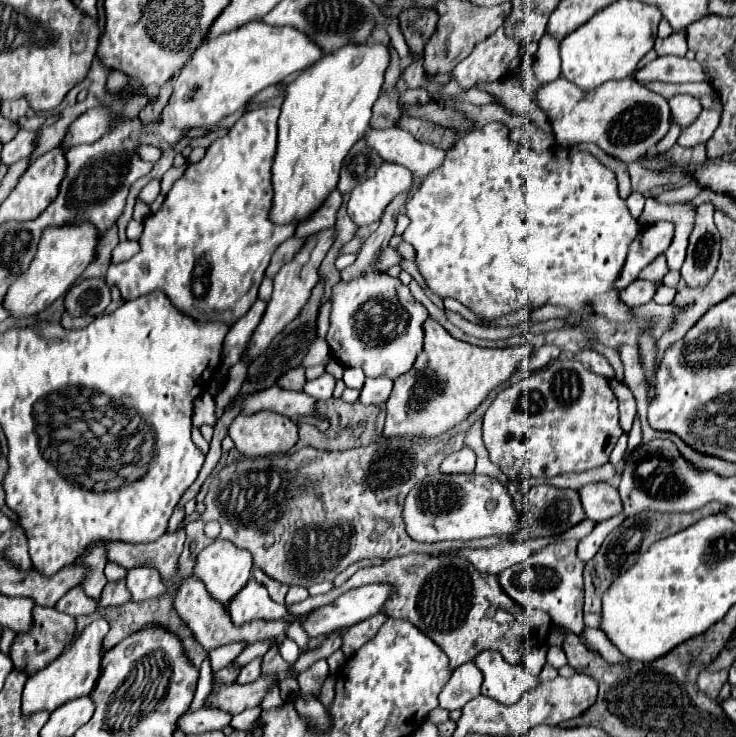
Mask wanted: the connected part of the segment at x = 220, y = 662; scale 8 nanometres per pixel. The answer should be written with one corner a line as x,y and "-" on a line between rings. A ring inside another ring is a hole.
233,642
233,644
225,644
225,646
219,646
219,648
213,648
213,650
209,652
213,672
217,672
217,670
229,666
229,664
237,658
237,654
239,654
243,648
245,648
245,644
237,644
237,642

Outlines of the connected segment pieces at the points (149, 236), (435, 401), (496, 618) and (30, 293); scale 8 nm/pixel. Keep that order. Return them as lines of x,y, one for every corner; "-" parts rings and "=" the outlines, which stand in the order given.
261,106
245,112
223,138
217,138
207,148
207,154
173,182
161,210
145,218
145,230
139,238
139,254
127,262
109,266
105,276
107,286
117,286
125,300
161,290
179,312
197,322
205,320
233,326
241,316
245,316
257,300
259,284
275,248
295,232
295,226
275,226
267,220
273,196
271,162
277,148
277,118
279,108
=
437,320
425,322
425,344
419,352
411,372
395,380
391,398
387,400
387,420
383,428
385,438
419,436
433,438
461,424
487,394
507,382
519,364
531,358
533,346
521,344
511,348
479,348
453,338
=
407,554
383,562
381,566
361,568
355,572
341,588
317,596
309,596
304,601
287,607
295,615
304,615
311,610
333,603
343,592
371,582
391,582
397,592
389,598
383,612
389,618
411,620
421,632
425,632
443,652
449,656
449,668
475,660
485,650
497,650
509,664
521,664
525,652
525,636
535,636
533,642
543,644
549,636
551,618
545,612
523,612
499,586
497,576
483,574
473,568
467,560
453,556
427,556
427,554
=
91,224
47,228
43,232
43,238
39,242
39,250
37,250
35,258
31,260
29,268
21,276
17,276
15,282
9,286
9,290
1,302
3,308
15,320
35,316
41,310
49,308
83,274
83,270
87,268
87,264
95,256
95,246
97,246
97,232

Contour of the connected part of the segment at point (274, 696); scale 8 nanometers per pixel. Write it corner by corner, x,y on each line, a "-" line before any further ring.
273,688
273,690
265,696
265,700
261,702
261,710
279,710
283,704
285,704
285,702
283,702
283,698
279,696
279,688

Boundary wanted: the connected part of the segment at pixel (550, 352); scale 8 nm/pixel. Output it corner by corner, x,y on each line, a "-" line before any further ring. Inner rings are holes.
545,344
545,346
537,348
535,356
531,358
531,364
529,364
529,368
531,368
531,370
543,368
543,366
547,366
551,360
555,360
557,356
559,356
559,348
557,348
557,346
549,346
549,344

